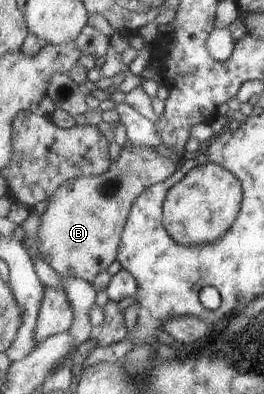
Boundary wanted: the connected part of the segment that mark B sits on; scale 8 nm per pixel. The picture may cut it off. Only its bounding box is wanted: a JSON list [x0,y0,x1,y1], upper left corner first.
[39,142,180,281]

